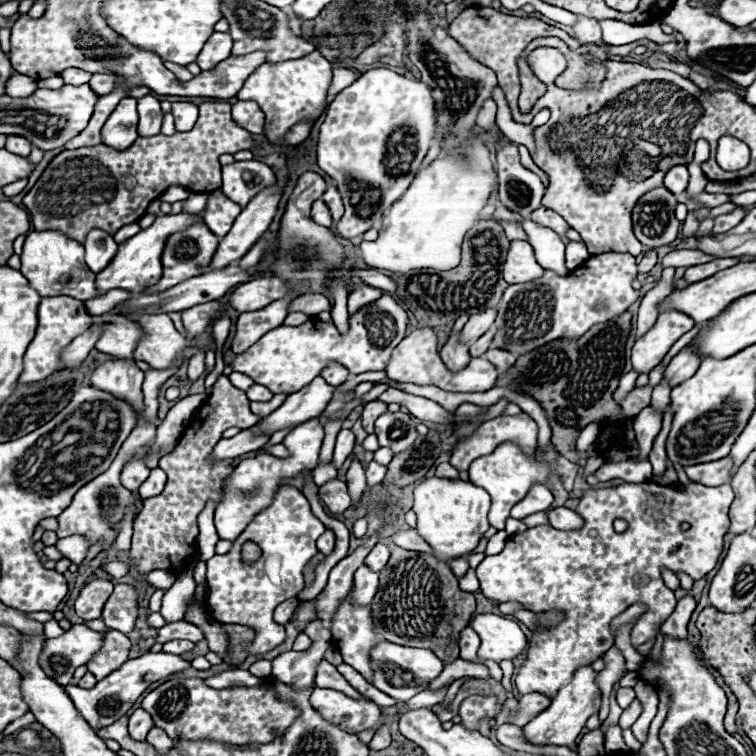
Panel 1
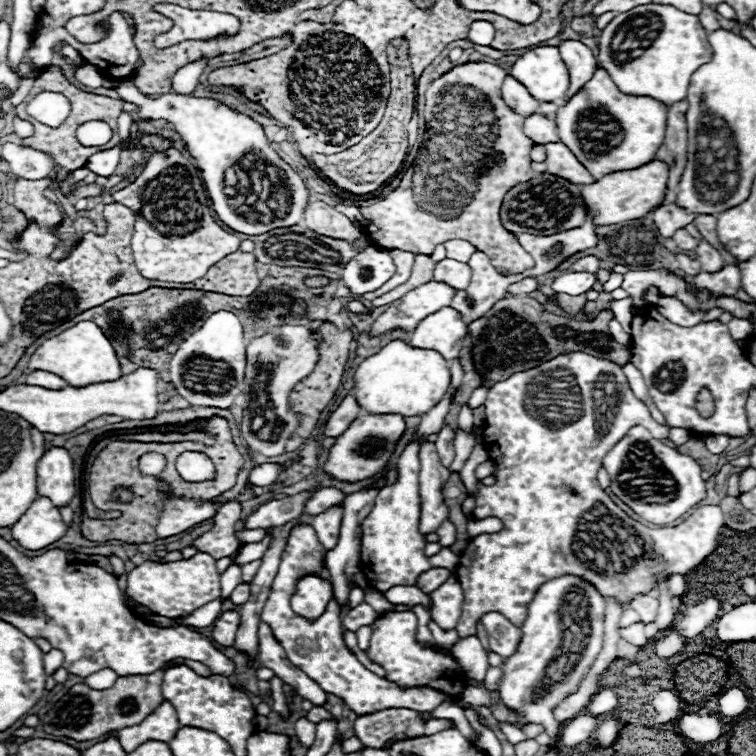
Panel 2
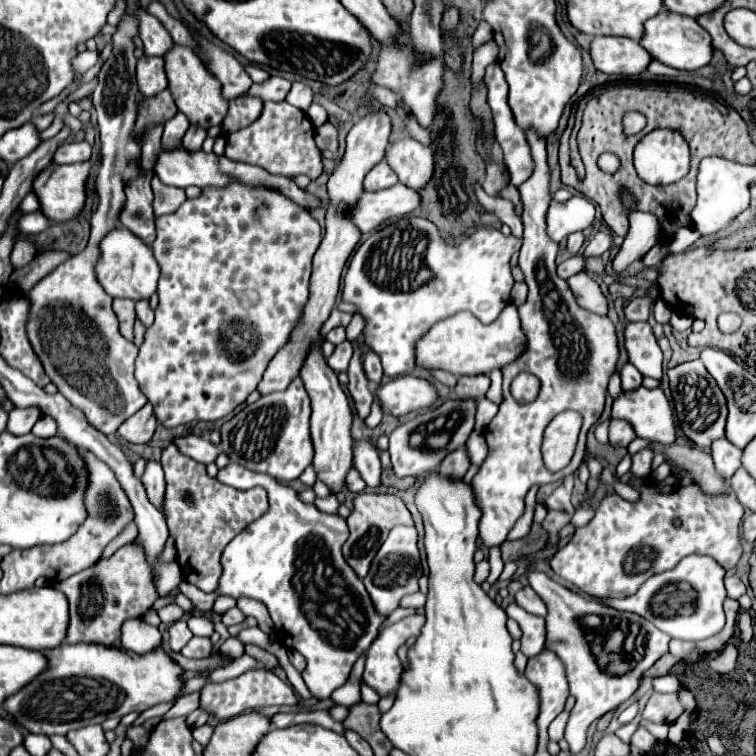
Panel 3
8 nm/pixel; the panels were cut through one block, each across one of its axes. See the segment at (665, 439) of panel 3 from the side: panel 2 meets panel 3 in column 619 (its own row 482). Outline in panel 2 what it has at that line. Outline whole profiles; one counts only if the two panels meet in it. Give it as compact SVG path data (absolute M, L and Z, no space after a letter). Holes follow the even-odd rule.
M413 441L398 458L400 478L396 484L386 486L378 492L372 512L362 522L362 572L368 578L370 588L378 592L388 592L392 586L416 586L418 574L430 570L430 566L446 566L454 570L458 555L449 548L442 548L440 555L428 557L424 554L424 536L418 530L420 522L420 494L418 494L418 474L420 474L420 442Z

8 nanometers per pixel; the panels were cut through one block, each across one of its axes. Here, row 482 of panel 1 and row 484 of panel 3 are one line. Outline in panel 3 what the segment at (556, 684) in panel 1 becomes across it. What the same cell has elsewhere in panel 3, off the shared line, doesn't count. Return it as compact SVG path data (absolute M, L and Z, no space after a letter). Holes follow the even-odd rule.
M644 480L638 488L640 498L638 502L626 502L618 494L606 494L598 508L594 518L584 526L578 528L572 536L572 540L558 552L556 558L552 558L550 566L556 570L556 574L570 582L572 586L578 586L582 592L594 598L624 598L634 594L650 574L658 574L664 570L674 568L684 556L690 554L706 554L712 556L722 568L734 568L736 562L742 556L742 538L740 538L740 522L744 508L734 498L732 492L726 494L706 494L698 484L680 486L678 490L664 494L658 492L656 484L652 480ZM674 518L680 520L680 526L674 526Z

